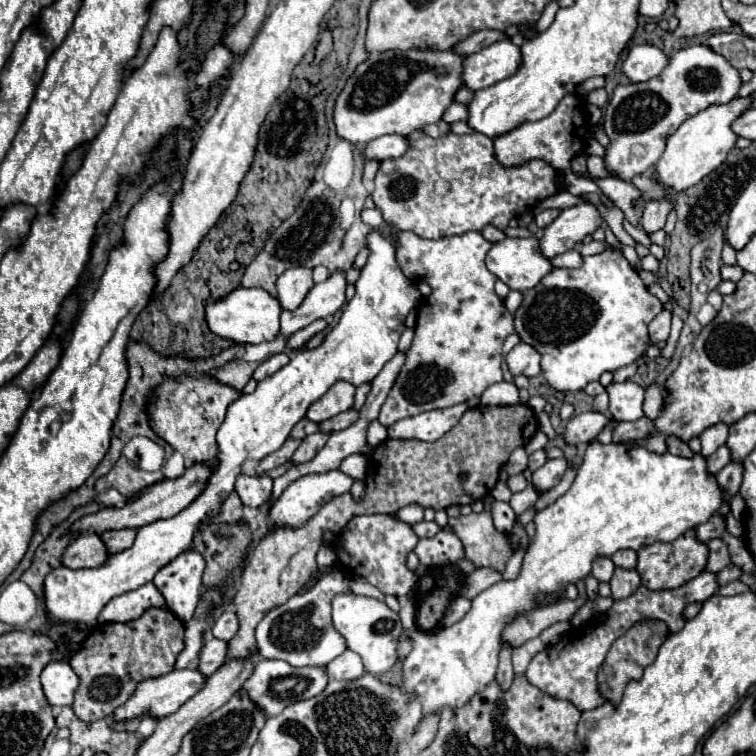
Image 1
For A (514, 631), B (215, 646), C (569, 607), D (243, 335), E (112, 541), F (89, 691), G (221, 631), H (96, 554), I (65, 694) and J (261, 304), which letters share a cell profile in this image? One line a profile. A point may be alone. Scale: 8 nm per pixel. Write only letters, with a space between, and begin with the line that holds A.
A C
B
D J
E
F
G
H
I

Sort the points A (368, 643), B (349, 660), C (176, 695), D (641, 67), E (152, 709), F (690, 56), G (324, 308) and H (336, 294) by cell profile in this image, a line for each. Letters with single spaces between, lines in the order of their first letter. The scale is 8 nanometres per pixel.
A
B
C E
D
F
G H

